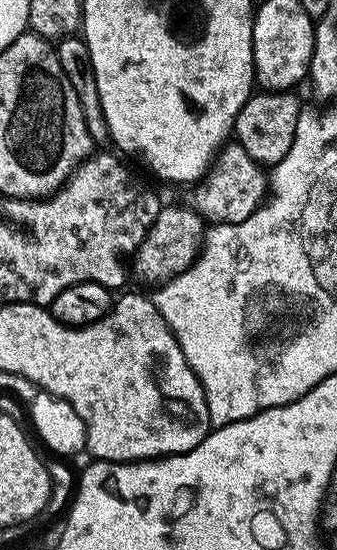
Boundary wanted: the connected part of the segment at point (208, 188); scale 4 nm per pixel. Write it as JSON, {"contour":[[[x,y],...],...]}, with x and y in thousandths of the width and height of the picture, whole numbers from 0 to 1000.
{"contour":[[[697,256],[671,258],[620,298],[602,324],[573,340],[570,382],[632,409],[706,405],[745,395],[751,382],[774,375],[792,355],[792,318],[774,311],[783,311],[777,298],[760,296],[721,264]]]}

